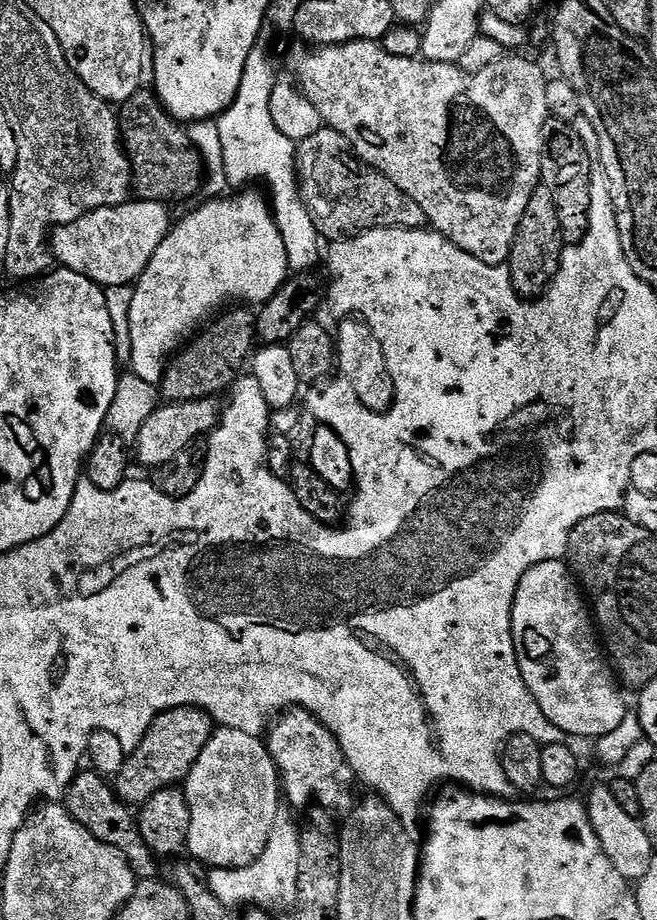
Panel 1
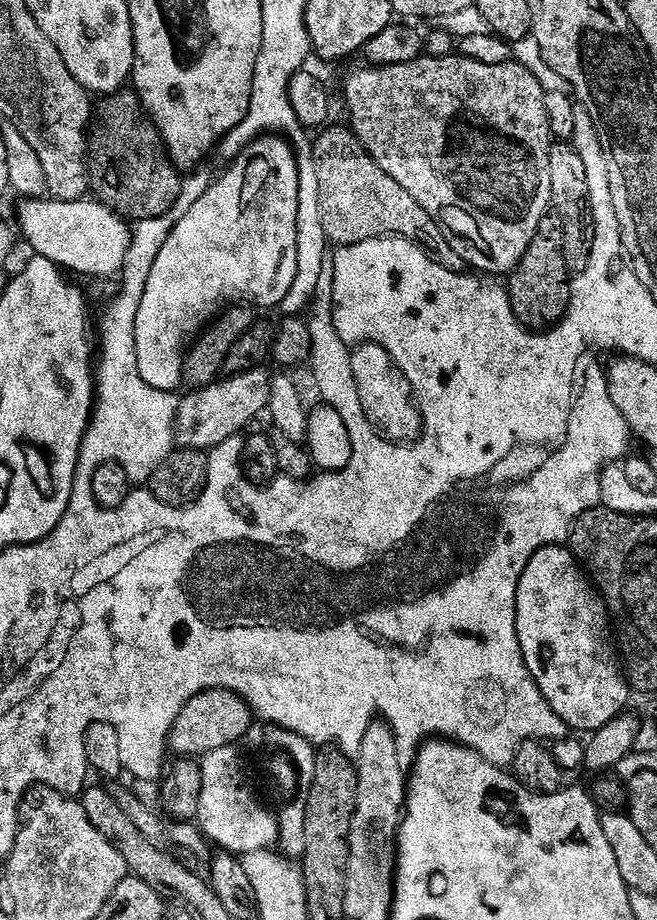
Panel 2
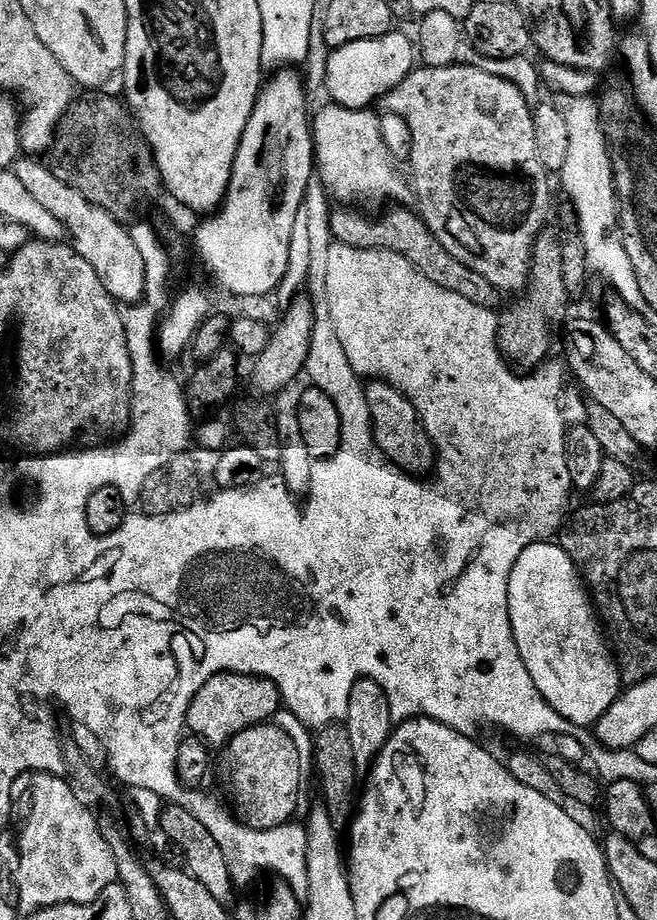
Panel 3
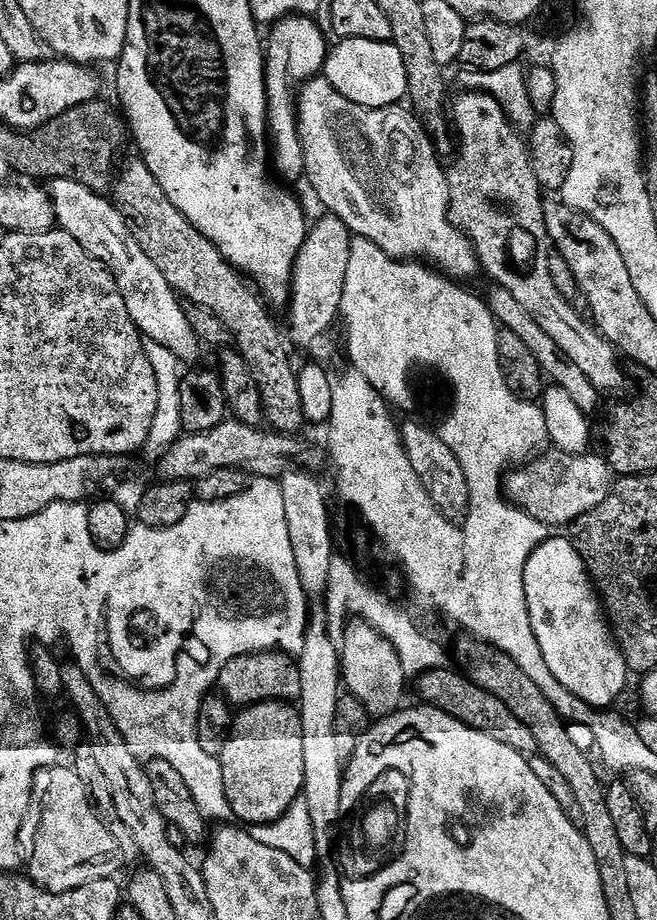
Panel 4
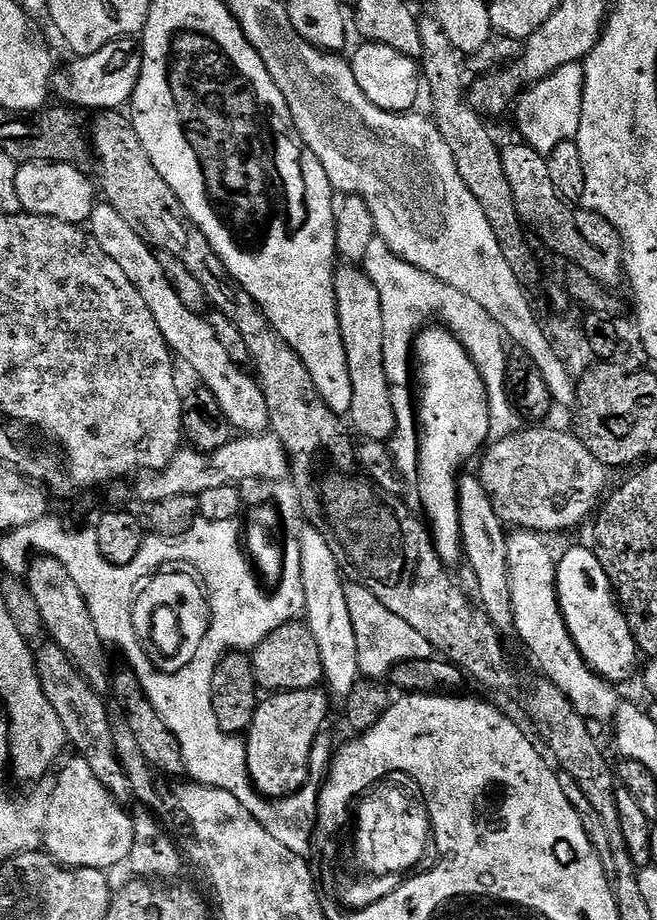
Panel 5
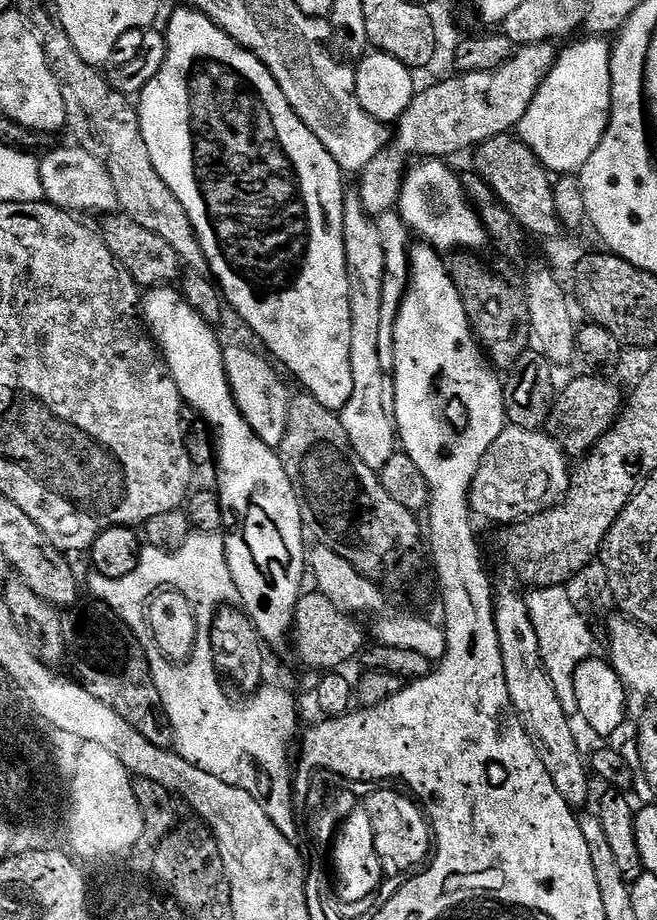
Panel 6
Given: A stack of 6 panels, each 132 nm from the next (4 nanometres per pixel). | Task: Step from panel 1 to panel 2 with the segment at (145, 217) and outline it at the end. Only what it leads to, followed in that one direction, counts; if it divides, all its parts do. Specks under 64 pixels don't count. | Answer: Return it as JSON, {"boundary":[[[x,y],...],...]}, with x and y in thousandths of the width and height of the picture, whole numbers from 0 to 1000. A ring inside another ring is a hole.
{"boundary":[[[64,215],[38,216],[38,222],[30,226],[30,243],[37,247],[35,260],[52,267],[56,278],[90,287],[93,292],[105,297],[117,296],[122,300],[177,302],[187,297],[192,276],[201,262],[196,240],[140,215],[61,216]]]}

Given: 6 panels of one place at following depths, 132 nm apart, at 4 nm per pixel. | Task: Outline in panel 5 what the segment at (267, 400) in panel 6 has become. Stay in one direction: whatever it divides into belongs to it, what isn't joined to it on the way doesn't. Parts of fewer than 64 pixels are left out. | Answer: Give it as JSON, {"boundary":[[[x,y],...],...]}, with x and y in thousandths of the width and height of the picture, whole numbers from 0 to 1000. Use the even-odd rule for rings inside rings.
{"boundary":[[[163,220],[148,221],[140,227],[134,252],[140,260],[152,265],[152,271],[167,280],[174,280],[174,285],[180,285],[180,289],[186,289],[192,302],[198,302],[198,307],[204,307],[204,315],[210,315],[210,320],[216,320],[228,341],[234,343],[234,350],[240,352],[240,359],[247,361],[247,367],[262,379],[266,390],[269,392],[282,391],[292,399],[294,407],[304,412],[303,416],[317,422],[320,428],[326,428],[326,433],[332,433],[332,441],[338,441],[338,450],[344,450],[344,454],[353,460],[355,466],[365,472],[406,471],[411,462],[408,447],[405,446],[405,433],[399,428],[394,417],[379,405],[377,409],[371,405],[373,401],[370,399],[361,398],[350,391],[342,379],[336,377],[336,373],[327,370],[326,359],[317,353],[315,347],[306,340],[291,339],[277,328],[277,324],[271,324],[271,320],[265,320],[231,266],[222,264],[207,253],[204,246],[198,246],[198,241],[192,241],[192,237],[186,237],[186,233],[180,233],[180,228],[174,228]]]}

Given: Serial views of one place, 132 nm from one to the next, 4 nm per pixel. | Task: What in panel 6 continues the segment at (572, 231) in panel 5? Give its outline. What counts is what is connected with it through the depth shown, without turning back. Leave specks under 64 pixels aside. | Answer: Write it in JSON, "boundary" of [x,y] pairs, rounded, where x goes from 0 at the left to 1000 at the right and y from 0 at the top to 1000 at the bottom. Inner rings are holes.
{"boundary":[[[779,146],[753,148],[729,158],[721,168],[729,189],[799,253],[811,252],[816,257],[828,257],[826,259],[854,255],[854,242],[843,226],[842,192],[823,174],[799,159],[796,152]]]}

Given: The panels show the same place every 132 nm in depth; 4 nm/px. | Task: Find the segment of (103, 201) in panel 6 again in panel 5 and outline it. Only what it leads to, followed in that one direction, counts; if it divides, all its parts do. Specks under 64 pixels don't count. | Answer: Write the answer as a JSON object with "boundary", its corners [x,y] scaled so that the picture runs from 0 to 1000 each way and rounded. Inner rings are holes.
{"boundary":[[[46,176],[29,179],[24,185],[24,204],[32,227],[44,235],[88,237],[94,241],[117,246],[132,245],[140,227],[149,221],[149,209],[142,197],[140,200],[134,197],[128,185],[126,182],[114,178],[78,178],[76,176]]]}

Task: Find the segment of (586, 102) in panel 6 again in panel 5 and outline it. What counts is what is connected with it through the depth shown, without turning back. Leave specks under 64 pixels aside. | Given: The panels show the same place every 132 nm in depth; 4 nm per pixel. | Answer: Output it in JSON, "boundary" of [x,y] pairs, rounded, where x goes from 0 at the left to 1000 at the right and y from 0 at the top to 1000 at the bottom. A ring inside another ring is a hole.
{"boundary":[[[883,70],[855,72],[828,87],[808,92],[784,114],[785,135],[791,138],[790,151],[830,167],[843,164],[852,155],[875,153],[886,122],[887,97],[889,76]]]}

